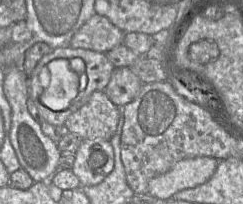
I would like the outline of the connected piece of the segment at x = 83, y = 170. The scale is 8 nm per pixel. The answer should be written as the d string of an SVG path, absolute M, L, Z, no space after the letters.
M83 140L75 153L72 168L82 186L101 183L114 168L114 150L110 140Z

